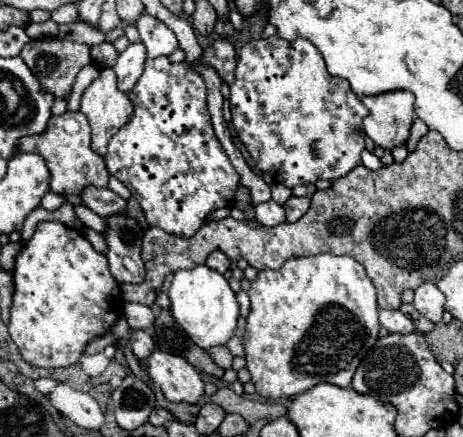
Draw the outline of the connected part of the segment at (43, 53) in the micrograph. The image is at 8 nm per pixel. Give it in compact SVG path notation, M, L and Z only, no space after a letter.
M42 39L42 41L30 41L20 57L30 67L30 71L40 79L42 87L48 89L56 97L68 97L74 85L74 79L78 71L90 63L90 45L68 41L68 39Z

